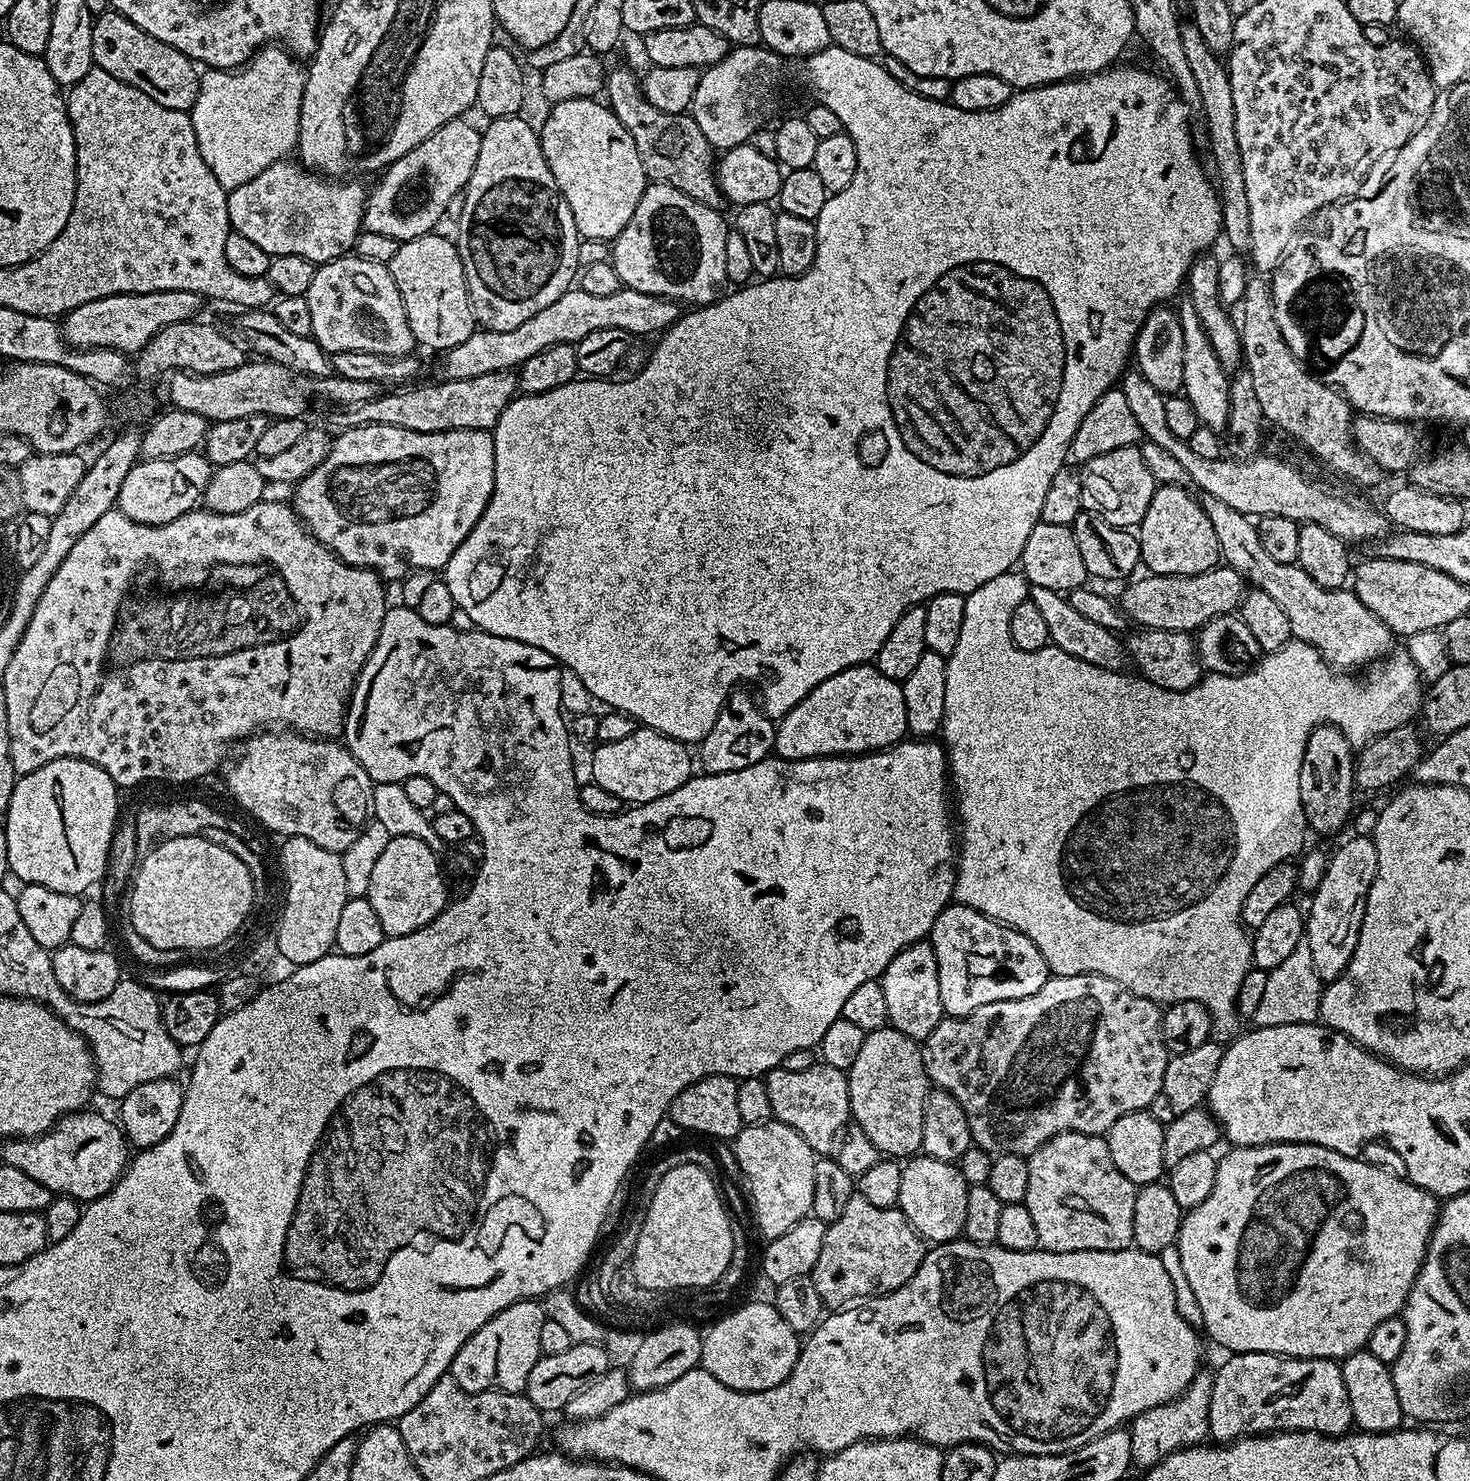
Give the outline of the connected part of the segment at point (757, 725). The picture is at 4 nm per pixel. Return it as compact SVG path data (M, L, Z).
M748 690L733 691L714 726L710 726L710 734L706 734L706 738L698 745L698 764L704 767L701 769L705 773L730 774L730 770L746 770L746 766L754 766L754 762L769 759L776 747L776 724L764 713L751 691L740 691Z

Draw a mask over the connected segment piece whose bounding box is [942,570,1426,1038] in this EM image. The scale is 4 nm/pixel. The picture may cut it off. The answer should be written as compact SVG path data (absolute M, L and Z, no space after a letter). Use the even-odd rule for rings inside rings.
M1020 570L998 574L998 578L990 578L990 582L982 582L982 586L978 586L978 590L967 593L964 596L966 614L962 618L962 634L958 637L958 646L954 646L952 653L946 657L948 662L946 666L946 710L944 711L942 725L942 743L948 757L950 784L954 789L954 812L958 817L958 844L960 849L956 861L956 885L952 891L955 903L965 904L979 912L987 912L988 916L997 920L998 923L1008 924L1014 930L1024 932L1026 938L1030 938L1030 942L1034 942L1034 946L1038 946L1038 950L1042 950L1042 956L1046 958L1048 963L1049 973L1053 976L1083 976L1086 970L1090 970L1091 975L1110 978L1124 988L1128 988L1134 994L1138 994L1147 1000L1155 1000L1164 1006L1171 1004L1174 1000L1202 1002L1202 1006L1206 1006L1212 1011L1212 1026L1215 1035L1220 1038L1225 1038L1224 1036L1228 1036L1227 1038L1235 1037L1238 1032L1238 1029L1236 1029L1236 1022L1238 1022L1236 999L1238 998L1239 986L1242 984L1243 976L1253 967L1252 941L1244 925L1240 923L1242 902L1246 902L1246 894L1250 894L1250 889L1254 887L1254 882L1258 882L1258 878L1262 878L1262 874L1266 874L1266 870L1270 870L1279 864L1289 863L1301 851L1299 848L1302 813L1300 810L1298 778L1302 770L1302 758L1304 757L1306 742L1310 738L1310 734L1320 724L1334 724L1342 730L1342 734L1348 739L1349 744L1363 746L1370 743L1375 736L1381 736L1395 728L1405 727L1409 722L1412 722L1415 716L1417 719L1418 713L1422 708L1422 701L1426 695L1425 689L1422 687L1420 671L1414 666L1414 662L1407 650L1400 650L1400 652L1392 650L1389 651L1387 656L1383 657L1379 662L1373 663L1367 669L1367 672L1369 671L1368 677L1364 676L1361 680L1355 680L1352 677L1355 675L1345 674L1343 671L1333 668L1325 660L1324 655L1314 646L1293 638L1289 640L1286 646L1278 649L1277 652L1261 655L1260 659L1247 672L1237 676L1227 676L1217 672L1204 674L1201 675L1200 680L1190 690L1175 692L1174 690L1166 690L1165 688L1154 686L1139 674L1127 676L1127 671L1124 670L1111 672L1110 670L1102 670L1098 666L1090 666L1090 662L1082 662L1082 658L1074 658L1074 654L1066 654L1066 650L1055 646L1034 650L1033 652L1018 650L1010 638L1010 617L1014 615L1018 602L1029 599L1029 596L1030 585L1026 577L1024 577L1023 571Z

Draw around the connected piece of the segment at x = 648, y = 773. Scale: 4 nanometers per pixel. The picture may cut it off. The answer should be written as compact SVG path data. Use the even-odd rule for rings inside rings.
M637 726L619 742L597 743L591 752L591 783L602 786L602 790L610 790L614 798L628 806L654 802L654 798L662 798L662 794L678 790L678 786L694 775L694 756L688 753L691 752L689 745L653 728Z

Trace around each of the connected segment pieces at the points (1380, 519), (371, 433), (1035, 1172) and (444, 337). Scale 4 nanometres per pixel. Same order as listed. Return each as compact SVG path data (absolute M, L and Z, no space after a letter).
M1139 370L1125 371L1118 381L1118 392L1126 402L1130 414L1134 414L1134 422L1138 422L1140 435L1144 440L1154 442L1158 446L1162 446L1162 450L1174 454L1174 458L1178 458L1179 464L1186 469L1189 481L1193 485L1196 483L1200 492L1218 498L1218 502L1226 502L1226 506L1234 506L1234 510L1238 510L1244 516L1249 518L1277 516L1278 518L1295 520L1299 525L1326 526L1326 530L1330 530L1330 534L1334 534L1339 540L1345 542L1353 542L1352 540L1375 542L1389 531L1390 521L1379 507L1371 508L1370 505L1363 504L1360 500L1347 500L1346 497L1339 496L1338 493L1331 492L1330 489L1323 488L1320 484L1315 484L1310 477L1303 476L1294 465L1287 464L1286 461L1279 460L1276 456L1257 454L1250 460L1234 460L1225 458L1223 455L1218 458L1201 458L1199 454L1194 454L1194 450L1190 450L1186 440L1178 438L1176 434L1170 434L1170 426L1166 423L1165 393L1154 390L1154 386L1150 386L1150 382L1146 382L1146 378L1142 378Z
M363 424L357 428L345 428L340 436L331 441L326 458L310 474L306 474L295 485L291 507L297 516L304 521L310 529L312 537L327 546L342 562L350 566L368 568L371 572L379 574L381 580L391 582L400 580L411 568L436 568L444 569L450 562L454 550L462 546L462 542L474 530L478 518L482 518L482 510L492 497L494 490L494 442L491 431L483 428L471 428L470 430L446 430L445 432L419 432L418 430L406 430L402 426L382 426L381 424Z
M1063 1132L1047 1140L1037 1152L1033 1152L1031 1156L1027 1157L1027 1161L1030 1170L1030 1182L1026 1182L1024 1205L1026 1210L1030 1210L1030 1218L1034 1221L1034 1230L1038 1230L1041 1249L1050 1252L1085 1252L1086 1250L1113 1252L1114 1250L1133 1247L1134 1198L1138 1188L1137 1185L1130 1182L1130 1178L1126 1178L1126 1174L1122 1174L1122 1170L1118 1170L1118 1166L1114 1166L1114 1158L1110 1158L1110 1146L1104 1136L1091 1136L1081 1132Z
M433 234L403 241L388 263L388 269L398 286L398 294L402 294L406 318L417 345L447 350L458 346L458 342L466 342L466 338L477 331L466 274L455 243Z

